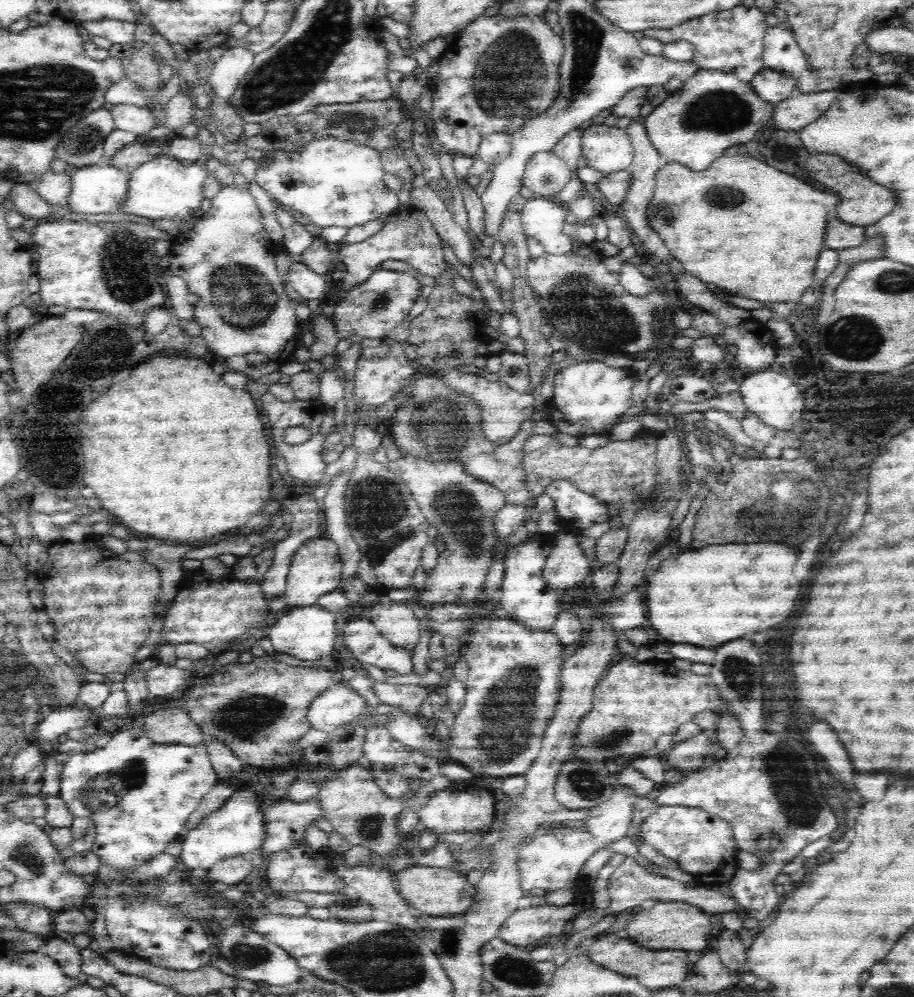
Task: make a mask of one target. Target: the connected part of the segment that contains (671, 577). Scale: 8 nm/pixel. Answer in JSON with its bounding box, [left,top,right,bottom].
[648,542,800,648]

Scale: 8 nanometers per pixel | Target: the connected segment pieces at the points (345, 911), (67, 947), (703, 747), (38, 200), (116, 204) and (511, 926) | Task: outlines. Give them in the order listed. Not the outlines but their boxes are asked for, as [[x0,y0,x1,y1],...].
[[326,889,374,923],[35,935,83,978],[668,734,712,776],[8,182,54,222],[68,164,128,214],[500,904,572,947]]

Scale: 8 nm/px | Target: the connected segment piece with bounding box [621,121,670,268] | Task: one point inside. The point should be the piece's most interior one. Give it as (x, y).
(644, 169)

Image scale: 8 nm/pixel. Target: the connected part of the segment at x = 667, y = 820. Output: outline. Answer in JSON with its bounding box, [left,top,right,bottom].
[640,805,737,885]

